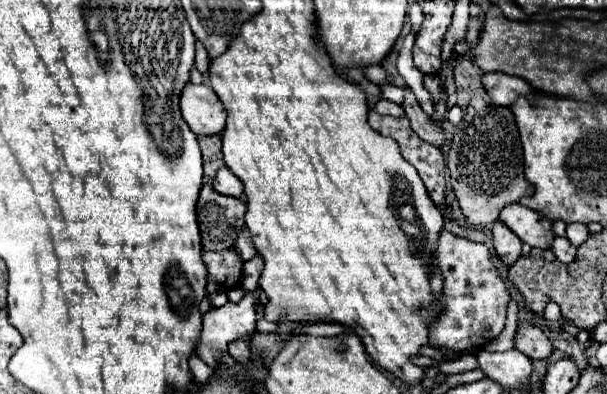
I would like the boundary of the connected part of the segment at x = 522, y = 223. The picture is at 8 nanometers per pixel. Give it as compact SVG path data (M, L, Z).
M521 203L507 205L499 213L499 221L507 225L523 243L537 249L549 249L555 239L551 231L551 221L541 215L535 215L535 211Z

